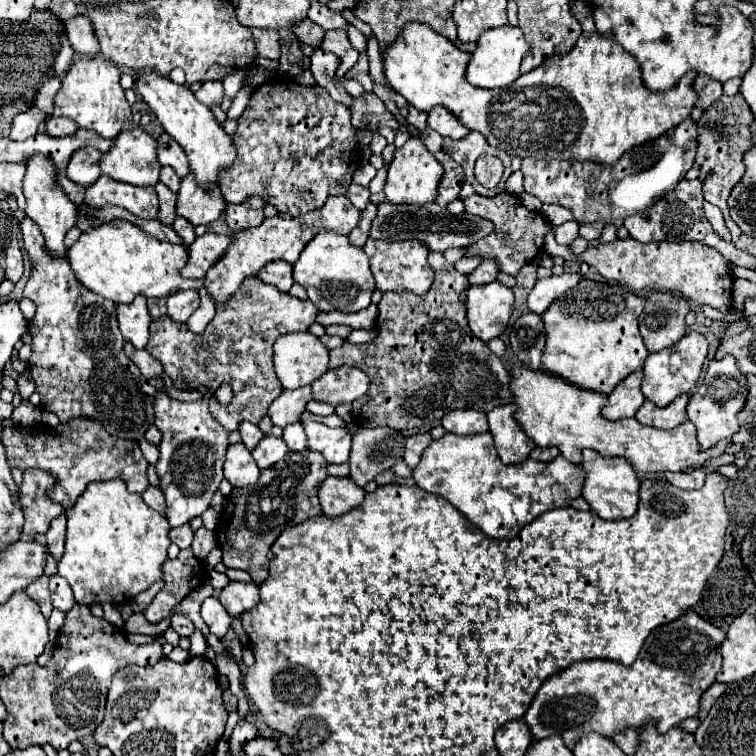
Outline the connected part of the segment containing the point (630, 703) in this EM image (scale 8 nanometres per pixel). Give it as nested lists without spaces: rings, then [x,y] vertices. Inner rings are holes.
[[[687,610],[677,620],[655,628],[647,636],[637,660],[631,666],[615,664],[613,660],[583,660],[583,662],[573,664],[567,670],[561,670],[561,672],[549,676],[543,682],[543,686],[539,688],[539,692],[537,692],[535,700],[531,702],[527,714],[523,716],[523,722],[529,726],[535,740],[547,738],[551,734],[559,734],[569,750],[573,750],[575,744],[583,736],[587,736],[589,732],[597,732],[597,734],[611,740],[615,734],[625,732],[627,728],[641,730],[643,724],[653,722],[657,732],[665,734],[669,728],[677,726],[681,720],[691,718],[691,716],[697,714],[701,694],[715,682],[715,676],[721,670],[719,646],[721,646],[723,640],[725,640],[723,630],[719,630],[713,624],[705,622],[693,610]],[[563,700],[569,702],[569,704],[567,704],[567,708],[563,708],[563,714],[557,716],[555,710],[559,708],[559,704]]]

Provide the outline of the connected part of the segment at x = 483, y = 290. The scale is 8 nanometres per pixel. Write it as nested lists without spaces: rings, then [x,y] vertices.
[[[499,282],[471,286],[465,298],[465,308],[471,332],[479,340],[489,342],[499,338],[509,324],[513,312],[513,292]]]

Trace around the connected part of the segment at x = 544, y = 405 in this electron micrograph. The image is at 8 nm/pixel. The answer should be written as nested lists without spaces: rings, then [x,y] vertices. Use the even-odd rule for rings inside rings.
[[[515,364],[513,368],[513,394],[517,412],[517,422],[525,428],[527,436],[541,448],[559,448],[561,456],[571,464],[579,464],[581,450],[591,448],[597,450],[605,458],[623,456],[631,462],[631,468],[637,474],[655,474],[655,472],[685,472],[687,468],[699,468],[709,458],[725,454],[731,440],[721,440],[717,446],[709,450],[701,450],[695,438],[693,422],[683,422],[673,430],[657,430],[643,426],[635,418],[629,420],[605,420],[601,416],[601,408],[605,404],[603,394],[593,394],[581,390],[577,386],[565,384],[551,374],[543,374],[541,370],[529,370],[527,366]]]

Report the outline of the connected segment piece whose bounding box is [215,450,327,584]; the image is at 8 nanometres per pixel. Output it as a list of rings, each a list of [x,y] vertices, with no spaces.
[[[315,450],[289,452],[287,458],[277,462],[277,466],[263,470],[255,486],[233,488],[227,504],[221,512],[219,524],[215,528],[217,544],[223,552],[223,564],[227,568],[237,568],[249,572],[255,584],[261,584],[269,576],[271,544],[275,538],[307,518],[321,516],[321,506],[317,500],[317,486],[327,478],[327,462]]]

